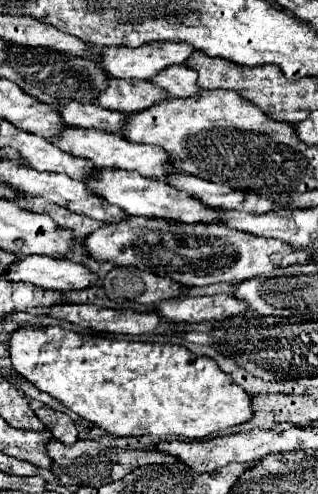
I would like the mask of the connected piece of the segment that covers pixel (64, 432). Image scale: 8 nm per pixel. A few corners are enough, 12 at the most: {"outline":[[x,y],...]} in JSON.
{"outline":[[38,408],[36,416],[62,444],[78,440],[74,422],[56,410]]}

